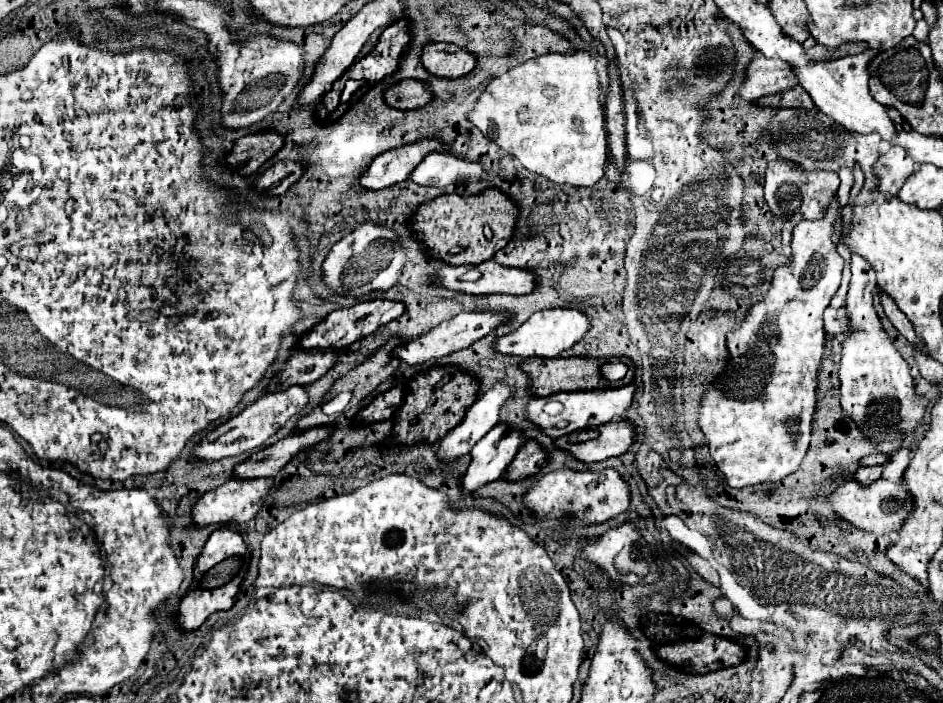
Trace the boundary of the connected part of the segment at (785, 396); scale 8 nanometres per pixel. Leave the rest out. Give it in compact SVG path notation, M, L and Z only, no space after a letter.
M839 198L831 202L821 220L803 220L791 238L791 262L777 268L771 288L757 304L749 306L741 324L727 332L729 362L725 370L703 390L699 406L699 428L707 438L713 464L721 470L731 488L747 488L761 482L779 482L793 474L807 454L811 422L817 406L817 370L825 348L823 312L841 282L843 258L831 242Z

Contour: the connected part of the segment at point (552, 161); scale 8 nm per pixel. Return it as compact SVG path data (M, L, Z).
M589 50L567 54L545 54L523 64L513 66L501 76L493 78L485 92L469 112L469 122L475 124L489 140L493 140L507 154L515 156L523 168L533 174L545 176L555 184L567 186L593 186L597 184L609 164L607 132L605 132L605 92L599 86L597 68Z

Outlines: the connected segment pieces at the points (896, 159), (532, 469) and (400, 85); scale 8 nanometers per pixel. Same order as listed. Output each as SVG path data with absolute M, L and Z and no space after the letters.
M891 146L875 162L875 174L879 176L879 190L883 194L897 194L913 172L913 160L901 146Z
M527 442L525 446L519 448L517 458L511 462L511 466L505 472L507 482L519 482L523 478L535 476L539 468L547 464L547 454L537 446L537 442Z
M401 80L383 92L383 100L391 108L413 110L431 102L427 86L419 80Z

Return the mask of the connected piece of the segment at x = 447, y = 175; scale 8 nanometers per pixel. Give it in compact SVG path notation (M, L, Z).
M431 152L411 172L409 180L419 186L445 188L459 180L477 178L481 174L483 174L483 168L479 162L467 162L445 152Z

